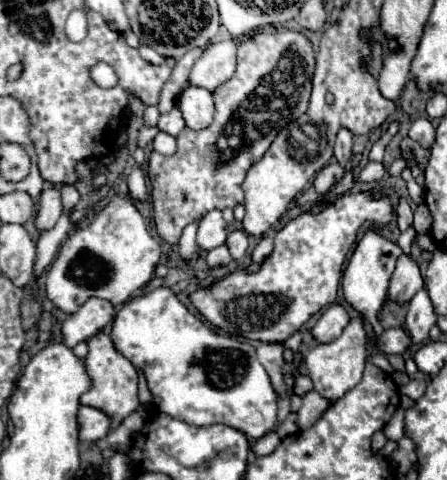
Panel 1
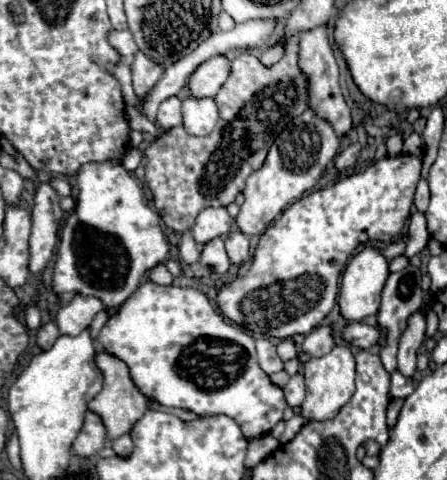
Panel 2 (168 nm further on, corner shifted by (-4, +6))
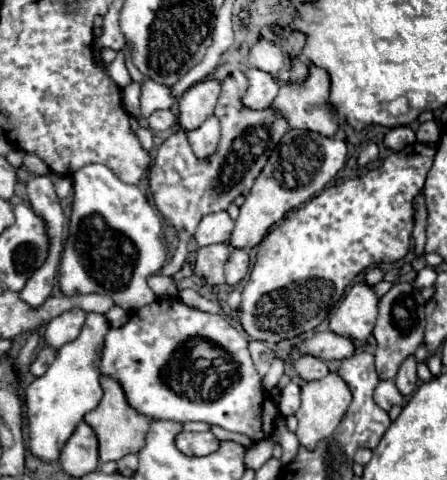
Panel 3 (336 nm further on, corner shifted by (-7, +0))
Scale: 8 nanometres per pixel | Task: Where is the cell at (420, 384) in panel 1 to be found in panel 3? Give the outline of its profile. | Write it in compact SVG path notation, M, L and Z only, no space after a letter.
M384 380L374 390L374 402L380 408L390 410L390 406L394 406L394 404L402 406L404 404L404 396L398 392L398 388L396 388L396 384L392 380Z

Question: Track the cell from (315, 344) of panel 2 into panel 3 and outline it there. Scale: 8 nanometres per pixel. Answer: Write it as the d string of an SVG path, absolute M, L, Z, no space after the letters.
M300 356L300 358L294 362L294 368L296 368L298 376L300 376L302 380L308 380L308 382L320 380L320 378L324 378L324 374L330 372L328 366L326 366L322 360L314 358L314 356Z

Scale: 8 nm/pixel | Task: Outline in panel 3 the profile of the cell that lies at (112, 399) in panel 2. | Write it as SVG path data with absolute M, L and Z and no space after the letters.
M102 376L100 386L104 390L104 396L102 396L100 404L84 416L84 422L94 430L96 438L98 438L100 462L118 462L122 456L136 454L136 452L142 450L142 446L146 442L148 428L150 428L150 420L128 406L128 400L126 400L124 392L114 378Z

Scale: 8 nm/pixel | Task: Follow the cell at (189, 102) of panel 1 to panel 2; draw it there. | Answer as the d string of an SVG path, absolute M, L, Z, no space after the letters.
M187 96L183 100L183 126L193 136L205 136L215 128L219 114L213 98L193 98Z

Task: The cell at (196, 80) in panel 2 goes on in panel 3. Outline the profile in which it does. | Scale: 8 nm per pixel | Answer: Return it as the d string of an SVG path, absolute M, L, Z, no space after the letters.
M202 80L188 88L178 100L178 128L184 132L200 128L202 122L214 114L218 96L220 82L216 80Z

